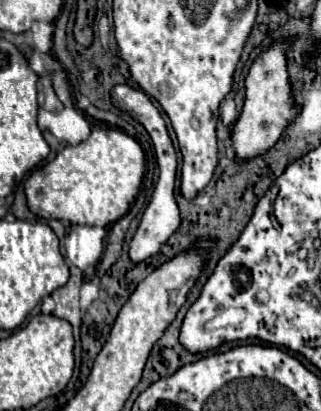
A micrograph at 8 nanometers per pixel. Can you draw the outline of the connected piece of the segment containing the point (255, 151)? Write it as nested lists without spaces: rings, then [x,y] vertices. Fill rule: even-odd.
[[[278,43],[266,49],[262,53],[262,63],[254,63],[246,77],[244,109],[232,129],[232,143],[240,161],[252,159],[268,151],[280,139],[284,125],[288,125],[288,121],[296,117],[298,107],[294,107],[290,101],[290,83],[286,71],[286,55],[284,55],[286,47],[288,47],[286,43]]]

